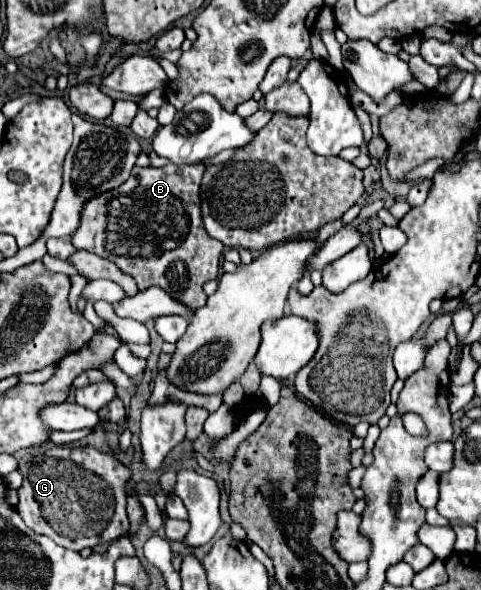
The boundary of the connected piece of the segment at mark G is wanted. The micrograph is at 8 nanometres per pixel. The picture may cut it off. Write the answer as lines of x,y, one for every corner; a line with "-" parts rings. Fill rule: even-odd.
54,447
20,467
20,473
24,483
18,489
18,513
30,529
54,539
58,545
82,551
128,531
124,483
130,469
112,455
94,447

